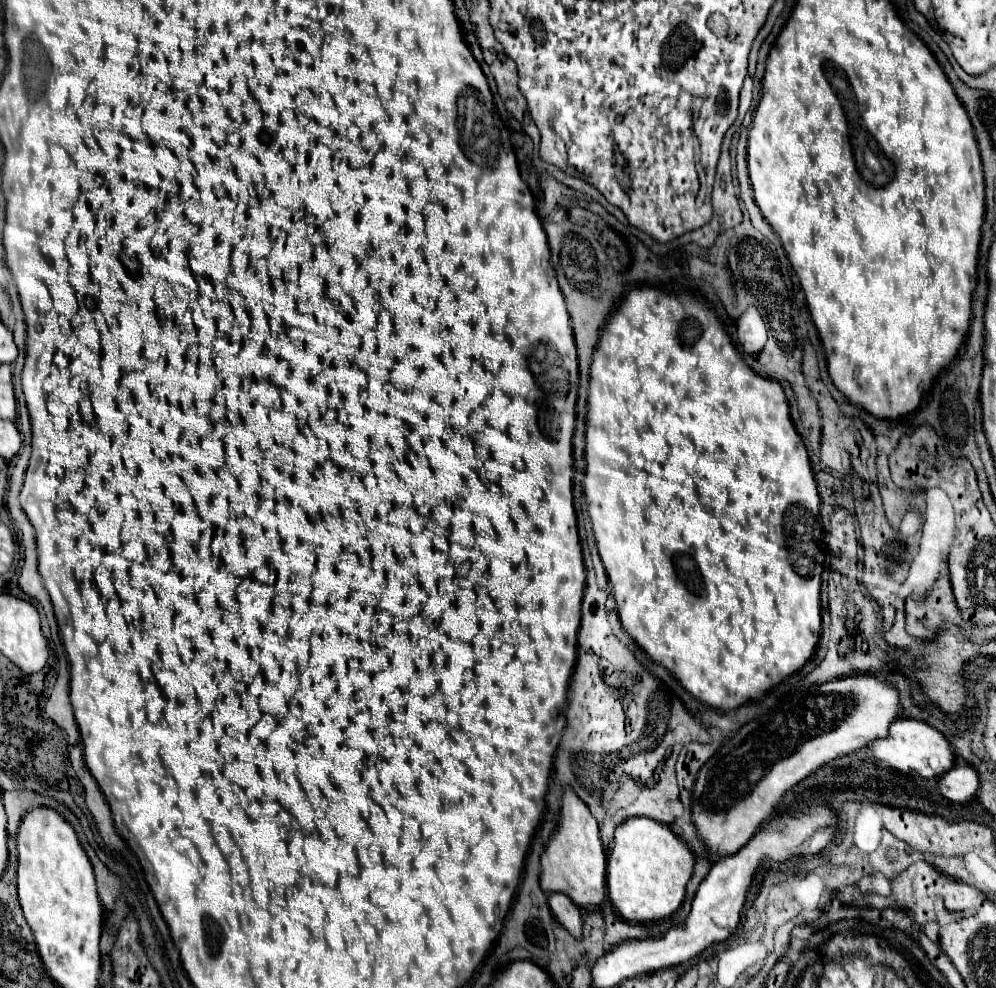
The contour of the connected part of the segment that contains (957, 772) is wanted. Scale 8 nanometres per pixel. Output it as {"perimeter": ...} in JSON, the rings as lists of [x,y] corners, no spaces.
{"perimeter":[[[956,764],[944,776],[938,780],[938,790],[944,798],[950,802],[968,802],[976,796],[976,790],[980,786],[978,772],[972,766]]]}

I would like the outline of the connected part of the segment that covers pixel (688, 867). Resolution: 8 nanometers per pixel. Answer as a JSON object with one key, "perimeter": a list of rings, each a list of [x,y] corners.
{"perimeter":[[[630,818],[616,828],[614,846],[608,854],[608,898],[614,910],[628,922],[662,920],[680,908],[692,870],[694,854],[670,826],[650,818]]]}

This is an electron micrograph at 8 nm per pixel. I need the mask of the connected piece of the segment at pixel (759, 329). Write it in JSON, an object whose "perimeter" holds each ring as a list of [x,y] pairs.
{"perimeter":[[[750,306],[738,318],[736,334],[738,334],[740,346],[746,354],[758,354],[764,348],[764,344],[768,340],[768,328],[766,328],[762,316],[758,314],[758,310],[754,306]]]}

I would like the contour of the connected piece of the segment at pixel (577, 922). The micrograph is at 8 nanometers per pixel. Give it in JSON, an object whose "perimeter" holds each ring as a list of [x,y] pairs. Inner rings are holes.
{"perimeter":[[[550,894],[548,904],[550,904],[554,918],[560,922],[560,926],[566,928],[574,938],[580,938],[582,936],[582,916],[580,916],[580,910],[572,904],[572,900],[568,900],[568,896],[564,894]]]}

